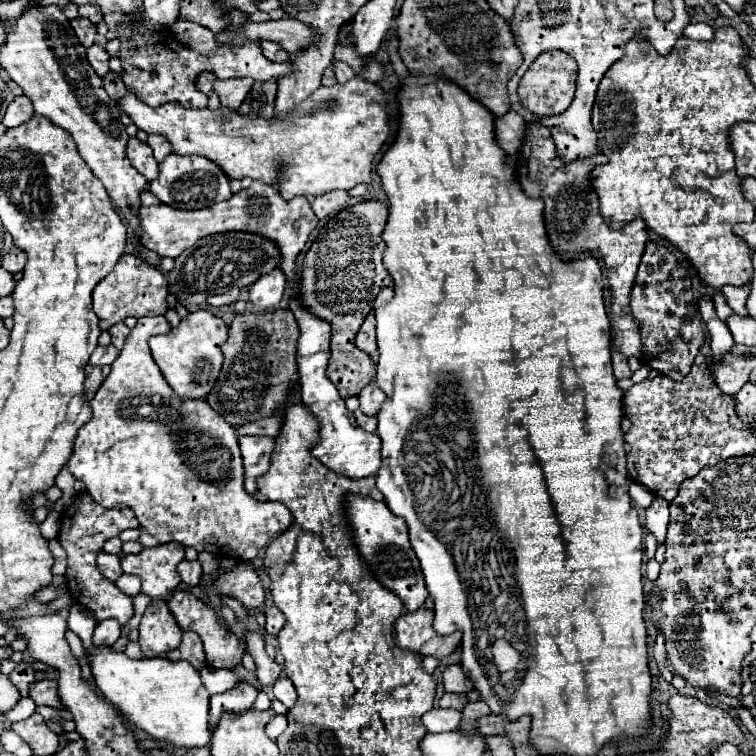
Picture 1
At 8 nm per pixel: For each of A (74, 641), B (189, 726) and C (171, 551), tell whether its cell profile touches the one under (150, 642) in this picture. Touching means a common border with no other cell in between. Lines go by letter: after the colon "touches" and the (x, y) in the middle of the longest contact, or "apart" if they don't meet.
A: apart
B: touches (154, 656)
C: touches (159, 599)

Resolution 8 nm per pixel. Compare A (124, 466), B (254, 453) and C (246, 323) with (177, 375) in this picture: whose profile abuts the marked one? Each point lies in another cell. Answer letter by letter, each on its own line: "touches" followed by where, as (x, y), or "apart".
A: touches (161, 370)
B: apart
C: touches (222, 361)

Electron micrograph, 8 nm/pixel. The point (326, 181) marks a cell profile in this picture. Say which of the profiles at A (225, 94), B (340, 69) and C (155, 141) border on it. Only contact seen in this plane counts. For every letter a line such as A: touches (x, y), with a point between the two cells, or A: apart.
A: touches (230, 107)
B: touches (346, 81)
C: touches (165, 139)

